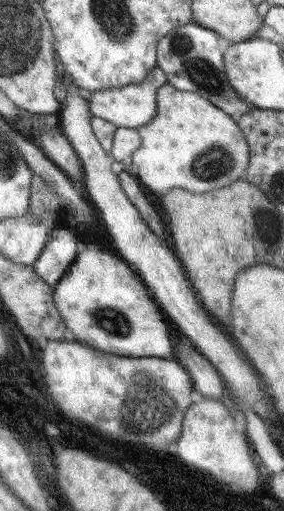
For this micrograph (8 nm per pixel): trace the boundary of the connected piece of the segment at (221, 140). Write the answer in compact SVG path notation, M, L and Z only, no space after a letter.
M168 83L158 91L158 113L149 124L137 129L143 140L132 155L133 175L138 183L162 195L178 187L190 193L204 193L244 178L249 145L235 119L198 93L185 92Z

